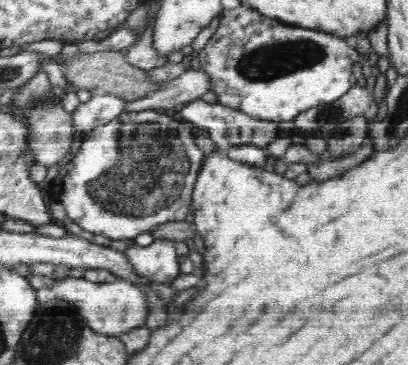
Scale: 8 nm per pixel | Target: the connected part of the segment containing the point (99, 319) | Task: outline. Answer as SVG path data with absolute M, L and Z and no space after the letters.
M82 278L62 280L54 286L58 298L68 303L74 302L88 327L98 334L120 337L130 330L144 327L148 318L148 300L140 288L129 281L119 279L116 282L94 283Z

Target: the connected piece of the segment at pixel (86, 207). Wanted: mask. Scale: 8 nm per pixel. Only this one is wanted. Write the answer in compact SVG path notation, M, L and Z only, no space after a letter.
M163 110L122 112L114 120L92 129L77 154L65 164L51 184L53 197L65 206L68 218L88 232L110 239L134 239L166 222L180 222L192 214L192 193L204 166L204 152L194 143L192 125L176 121Z

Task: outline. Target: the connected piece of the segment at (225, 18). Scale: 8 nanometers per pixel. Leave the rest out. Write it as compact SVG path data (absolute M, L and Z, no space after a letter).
M245 5L235 9L224 9L221 13L219 25L216 32L211 36L211 39L206 43L204 48L199 50L199 60L204 72L209 74L210 88L217 95L218 103L224 105L225 108L234 109L236 112L244 113L249 117L257 118L262 121L291 122L305 110L314 108L320 104L326 104L338 100L340 96L344 96L348 90L352 88L363 76L362 74L362 59L355 51L349 40L340 38L328 31L308 30L311 27L296 27L295 25L281 22L279 19L268 18L259 10L254 10Z

